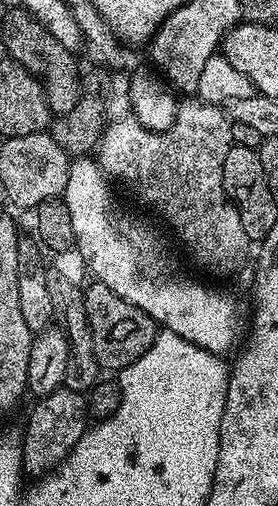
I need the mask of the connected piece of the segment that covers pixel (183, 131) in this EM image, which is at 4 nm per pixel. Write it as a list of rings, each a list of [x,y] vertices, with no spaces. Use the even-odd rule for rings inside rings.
[[[193,100],[182,101],[178,105],[173,126],[164,133],[141,126],[132,116],[121,118],[118,122],[110,121],[101,136],[95,158],[106,176],[114,183],[122,182],[139,201],[146,202],[177,233],[178,240],[189,249],[190,256],[203,269],[213,274],[233,274],[244,264],[251,243],[247,232],[243,232],[239,212],[223,184],[223,160],[227,160],[227,152],[232,146],[231,122],[226,111],[218,105]]]

